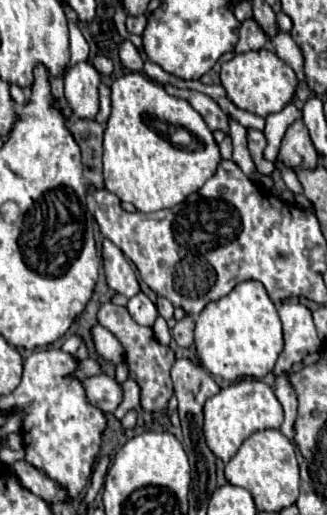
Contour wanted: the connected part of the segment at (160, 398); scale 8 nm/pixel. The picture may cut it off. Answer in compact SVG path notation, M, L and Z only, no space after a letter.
M104 303L98 311L98 323L102 327L106 327L110 333L114 333L114 337L122 343L124 347L124 359L130 371L130 379L134 379L140 387L140 405L144 411L150 413L158 413L164 411L170 397L174 395L172 391L172 379L170 379L170 367L174 365L176 357L174 351L168 345L162 345L154 339L152 327L142 327L138 325L126 307L118 307L112 303Z

